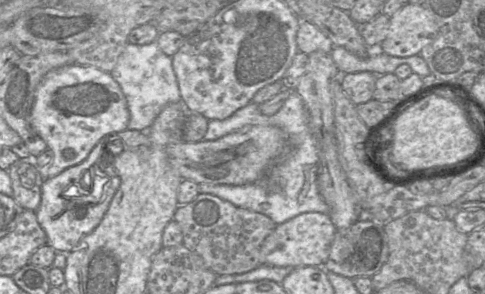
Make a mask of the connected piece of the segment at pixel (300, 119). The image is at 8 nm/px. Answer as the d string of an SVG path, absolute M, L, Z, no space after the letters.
M293 91L282 108L273 115L264 115L259 105L250 102L224 120L209 120L205 141L217 140L227 134L253 125L279 127L285 136L278 159L266 167L266 173L257 181L244 185L198 184L200 193L215 195L237 207L268 216L276 225L282 224L306 212L329 214L329 207L317 187L317 163L320 156L320 140L313 135L301 96Z

